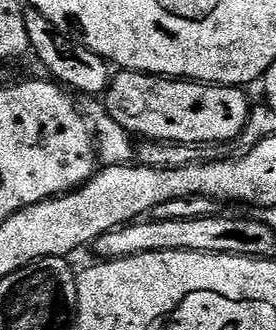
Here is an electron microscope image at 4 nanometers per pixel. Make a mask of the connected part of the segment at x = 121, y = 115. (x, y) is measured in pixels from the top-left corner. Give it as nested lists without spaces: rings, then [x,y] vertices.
[[[119,70],[114,73],[105,93],[105,109],[114,122],[122,126],[132,137],[158,140],[160,144],[217,144],[238,141],[245,130],[252,105],[242,87],[222,84],[200,84],[193,80],[176,80],[165,76],[148,76],[145,72]]]

